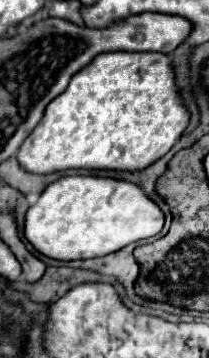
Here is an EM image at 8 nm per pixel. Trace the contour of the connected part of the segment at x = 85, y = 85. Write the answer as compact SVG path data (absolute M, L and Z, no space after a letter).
M106 52L98 54L90 66L82 68L70 80L66 94L60 94L46 108L46 118L32 130L18 150L22 168L34 174L50 174L66 168L88 170L142 170L160 160L190 124L190 112L184 106L176 86L174 66L168 54L160 52Z

